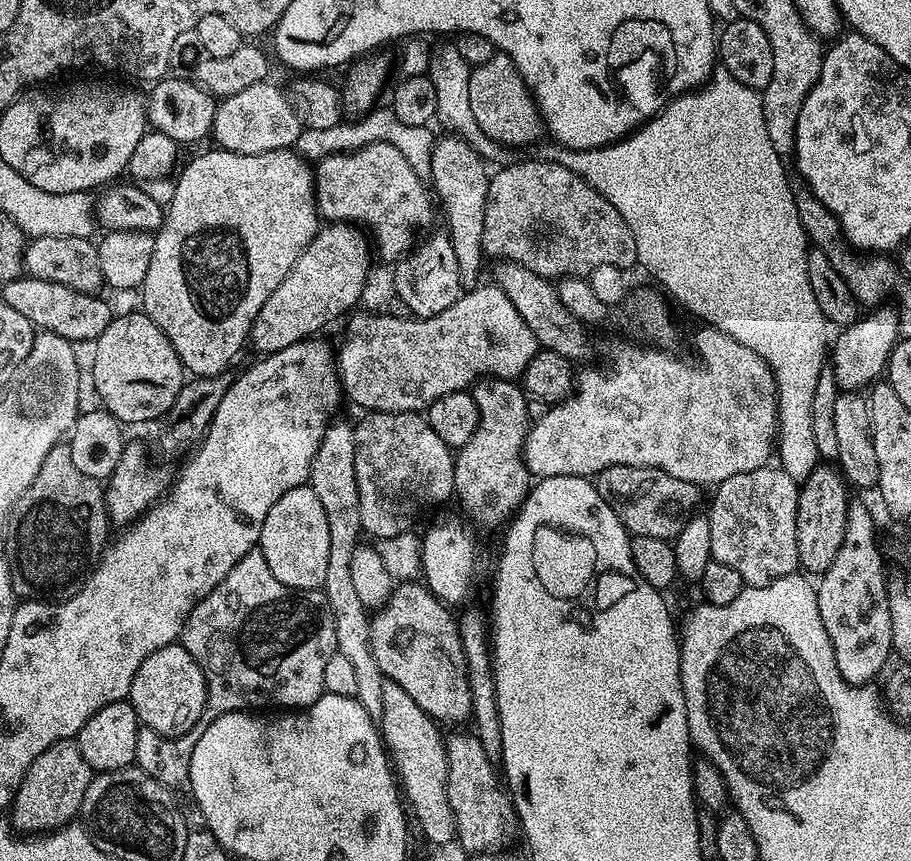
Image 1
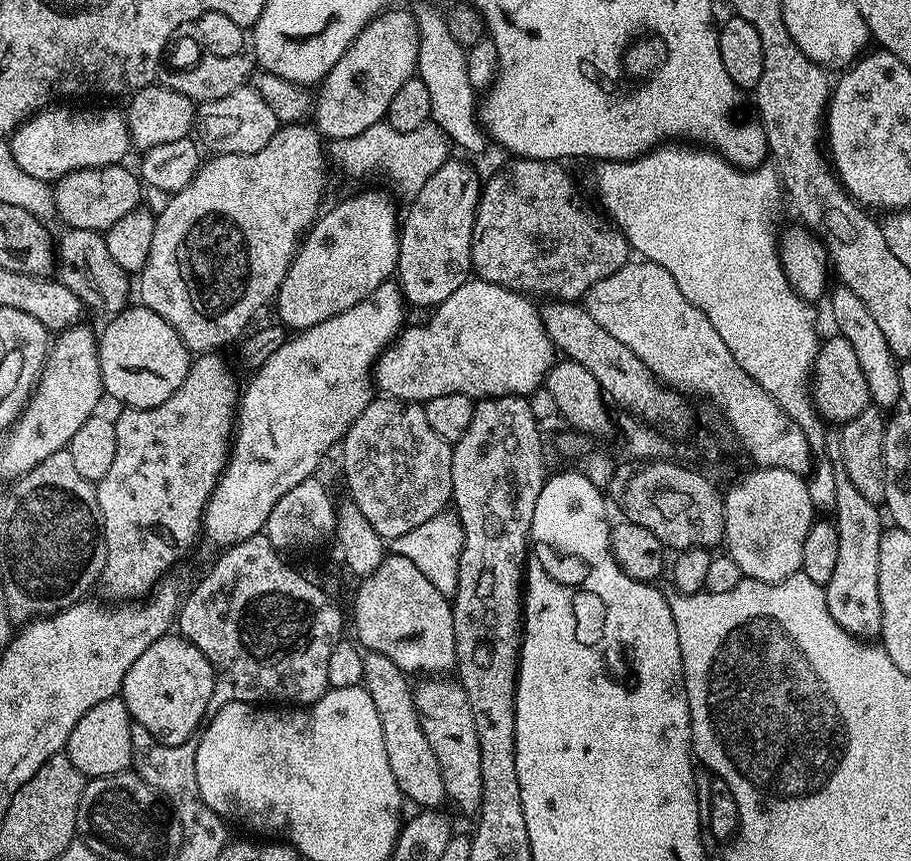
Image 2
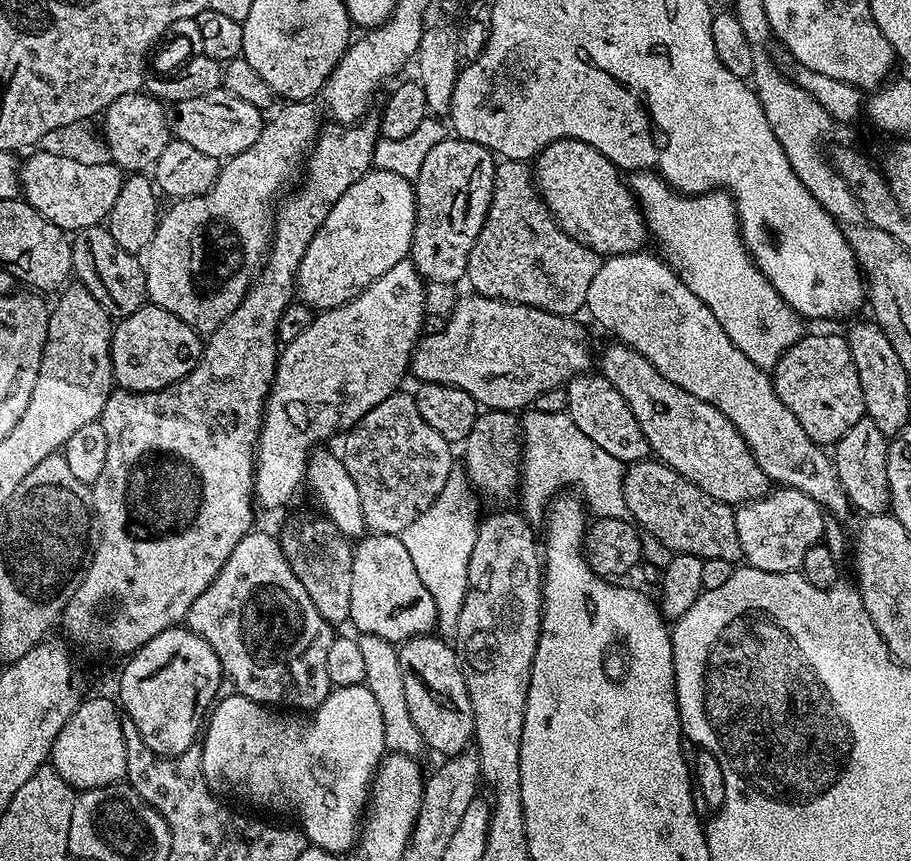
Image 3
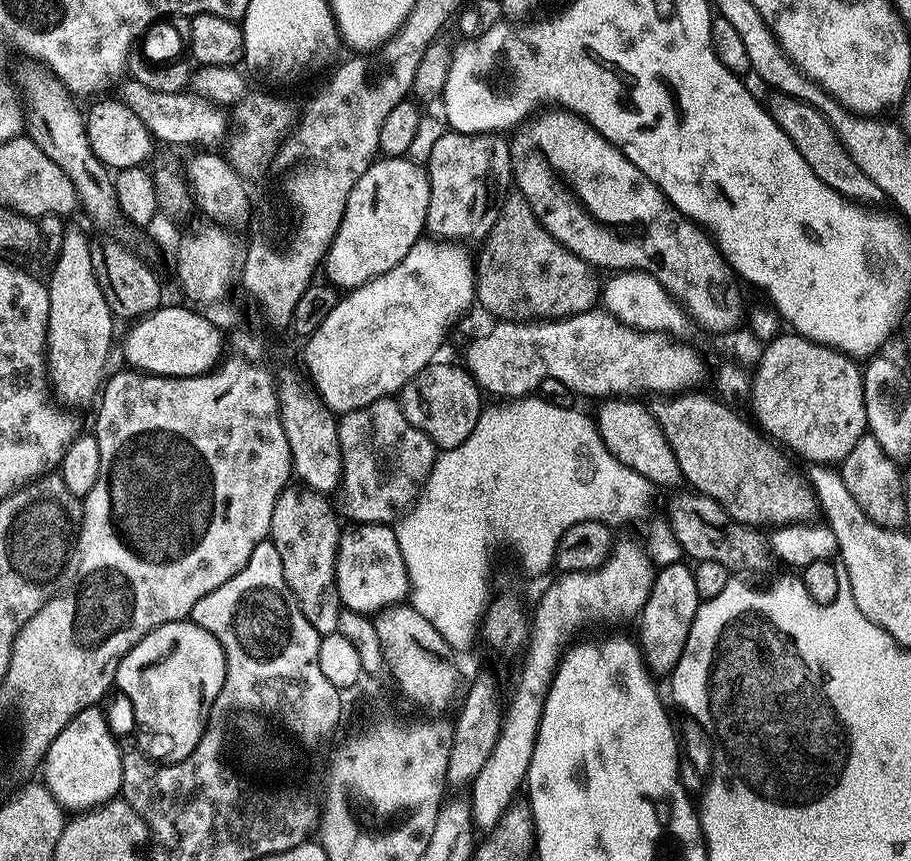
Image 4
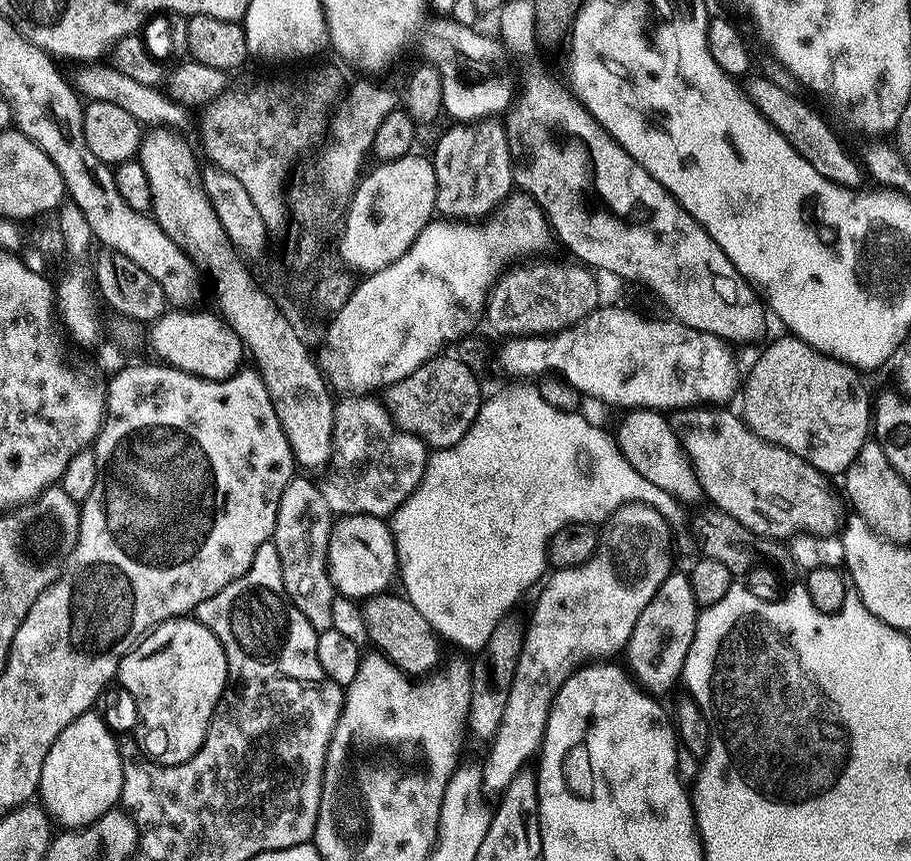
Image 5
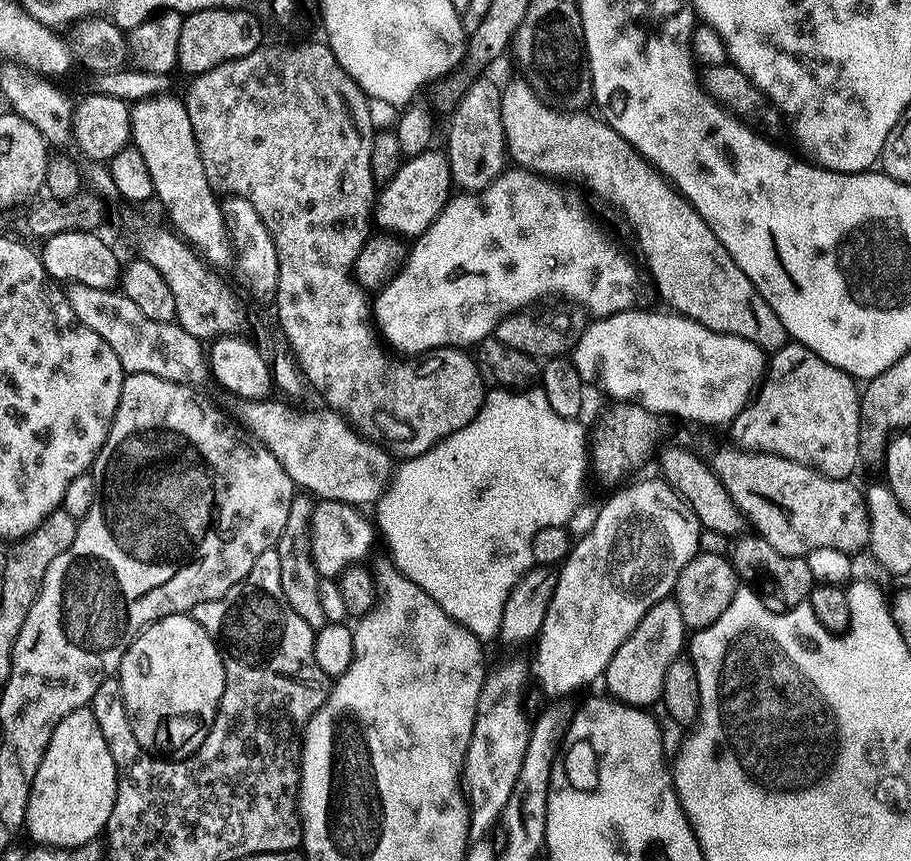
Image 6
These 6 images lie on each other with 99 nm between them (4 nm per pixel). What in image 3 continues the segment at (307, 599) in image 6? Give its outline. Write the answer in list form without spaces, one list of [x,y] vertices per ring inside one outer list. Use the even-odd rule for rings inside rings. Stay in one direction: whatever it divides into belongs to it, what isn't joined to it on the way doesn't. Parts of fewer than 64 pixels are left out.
[[[300,512],[281,526],[278,539],[286,562],[290,562],[290,570],[294,570],[294,578],[298,578],[298,582],[302,582],[306,589],[306,594],[310,594],[314,610],[318,610],[318,614],[322,614],[322,618],[326,618],[330,625],[347,625],[353,549],[349,537],[344,536],[342,530],[338,530],[338,526],[334,526],[334,522],[330,522],[327,516]]]

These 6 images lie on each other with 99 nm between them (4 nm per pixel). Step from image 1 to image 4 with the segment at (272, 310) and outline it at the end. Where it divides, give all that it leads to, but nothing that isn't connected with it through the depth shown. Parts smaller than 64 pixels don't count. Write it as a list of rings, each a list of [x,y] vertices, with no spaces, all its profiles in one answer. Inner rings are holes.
[[[384,156],[373,160],[372,165],[366,170],[366,174],[362,174],[362,178],[358,178],[358,182],[354,182],[354,190],[350,190],[348,201],[346,202],[346,210],[342,214],[342,222],[338,226],[336,236],[332,239],[332,244],[328,247],[322,261],[322,272],[325,272],[327,283],[335,286],[340,290],[351,290],[361,288],[366,281],[378,278],[382,274],[386,274],[394,266],[398,266],[402,262],[402,258],[406,258],[406,254],[410,254],[410,250],[420,241],[426,232],[426,214],[430,204],[430,184],[428,182],[428,173],[419,163],[405,158],[403,156]]]

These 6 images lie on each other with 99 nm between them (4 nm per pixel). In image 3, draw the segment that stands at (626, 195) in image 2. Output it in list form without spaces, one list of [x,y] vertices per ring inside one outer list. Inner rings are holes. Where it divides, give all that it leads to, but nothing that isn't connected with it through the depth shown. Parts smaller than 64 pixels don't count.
[[[641,170],[631,173],[630,187],[643,211],[648,231],[653,237],[660,239],[660,244],[669,252],[671,265],[680,275],[684,285],[718,318],[718,326],[726,330],[726,338],[754,362],[754,366],[765,370],[775,369],[777,362],[782,358],[784,351],[794,342],[798,342],[805,335],[806,328],[802,318],[792,307],[770,286],[766,274],[758,270],[758,266],[748,253],[744,245],[744,239],[740,237],[740,219],[736,217],[736,201],[726,192],[704,192],[700,196],[689,196],[683,192],[677,192],[654,171]]]

